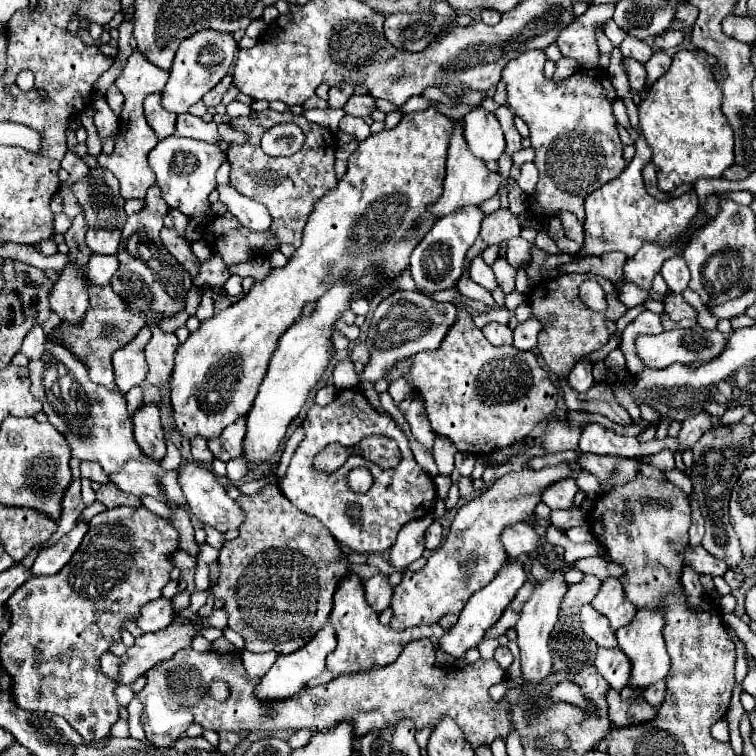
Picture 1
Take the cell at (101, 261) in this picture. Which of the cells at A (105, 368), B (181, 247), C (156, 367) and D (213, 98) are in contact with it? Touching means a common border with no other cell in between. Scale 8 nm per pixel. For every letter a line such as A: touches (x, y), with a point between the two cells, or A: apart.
A: touches (99, 285)
B: apart
C: apart
D: apart

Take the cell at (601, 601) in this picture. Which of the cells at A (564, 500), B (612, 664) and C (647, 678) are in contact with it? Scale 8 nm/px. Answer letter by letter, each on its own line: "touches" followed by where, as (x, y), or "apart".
A: apart
B: apart
C: touches (627, 623)

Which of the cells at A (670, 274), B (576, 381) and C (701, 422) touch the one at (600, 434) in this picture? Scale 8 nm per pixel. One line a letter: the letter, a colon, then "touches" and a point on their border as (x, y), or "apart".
A: apart
B: apart
C: touches (679, 442)

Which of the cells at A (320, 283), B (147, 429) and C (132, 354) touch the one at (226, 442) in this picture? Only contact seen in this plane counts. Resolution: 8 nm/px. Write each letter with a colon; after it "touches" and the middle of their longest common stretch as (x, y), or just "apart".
A: touches (225, 427)
B: apart
C: apart

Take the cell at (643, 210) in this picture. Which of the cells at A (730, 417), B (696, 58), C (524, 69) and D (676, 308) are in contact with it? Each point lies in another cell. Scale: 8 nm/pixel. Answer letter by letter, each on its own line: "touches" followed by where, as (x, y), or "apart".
A: apart
B: touches (643, 134)
C: touches (597, 189)
D: apart

